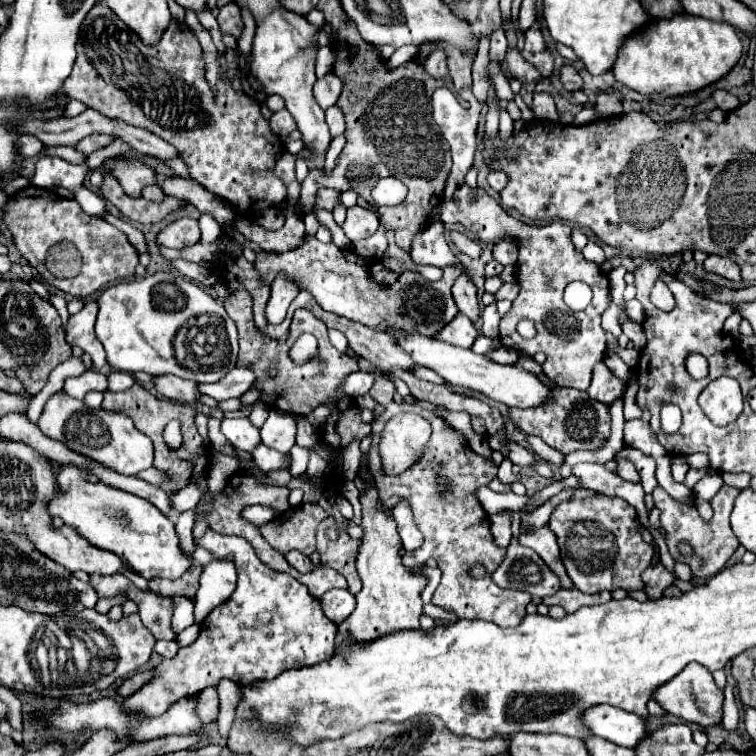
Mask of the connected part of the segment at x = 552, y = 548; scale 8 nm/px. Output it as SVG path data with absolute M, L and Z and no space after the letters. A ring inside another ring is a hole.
M532 527L524 533L520 533L518 543L524 547L534 549L542 561L546 561L546 565L560 577L562 587L572 589L572 581L566 575L566 569L560 561L560 553L558 553L558 543L556 543L556 535L548 529L548 527Z

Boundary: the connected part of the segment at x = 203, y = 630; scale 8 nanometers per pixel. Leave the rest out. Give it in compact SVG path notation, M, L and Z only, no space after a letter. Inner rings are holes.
M208 529L200 539L196 539L196 545L208 549L216 559L224 559L226 555L234 555L234 565L238 571L238 585L236 591L224 605L218 605L200 625L200 637L190 647L184 647L178 651L176 657L164 659L160 665L152 669L152 679L140 687L136 693L124 699L124 709L128 713L144 713L148 717L158 717L168 709L168 705L174 705L174 701L180 701L184 697L196 697L206 687L216 687L222 679L230 679L240 687L246 687L254 681L270 681L278 677L280 673L288 669L302 669L312 667L316 663L328 661L334 653L334 637L336 637L336 625L328 621L320 609L320 601L308 593L308 589L296 581L288 573L278 573L270 567L266 567L254 553L252 545L242 537L228 537L220 535L212 529ZM264 615L272 615L272 621L260 619Z

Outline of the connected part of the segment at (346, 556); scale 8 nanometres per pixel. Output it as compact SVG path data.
M326 517L318 529L316 529L316 547L320 551L320 559L326 567L336 569L338 573L342 573L348 581L348 589L356 595L362 589L362 581L360 575L356 571L356 555L360 549L360 541L354 541L348 533L346 533L346 525L340 525L340 539L338 541L328 541L324 531L326 527L330 527L332 523L336 523L334 517Z

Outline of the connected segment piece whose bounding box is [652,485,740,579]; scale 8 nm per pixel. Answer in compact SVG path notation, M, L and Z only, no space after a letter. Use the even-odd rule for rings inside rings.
M722 485L718 495L715 495L710 501L710 505L714 509L714 517L712 517L710 523L704 523L695 506L690 507L689 504L674 501L660 486L657 486L652 492L654 505L661 511L660 521L662 521L662 527L666 529L666 543L670 547L670 553L672 553L672 557L676 561L688 563L692 567L692 571L694 571L694 577L704 579L704 577L716 575L726 565L726 553L736 551L736 541L732 541L734 533L730 529L730 513L732 513L732 507L734 507L734 501L736 501L738 493L740 493L740 489L730 487L730 485ZM682 541L686 541L692 547L692 557L684 557L680 553L678 545Z

